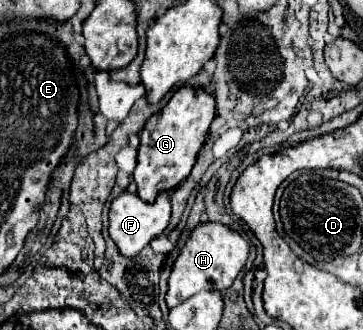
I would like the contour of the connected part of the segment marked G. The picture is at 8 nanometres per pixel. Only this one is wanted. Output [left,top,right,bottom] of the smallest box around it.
[132,85,216,203]

